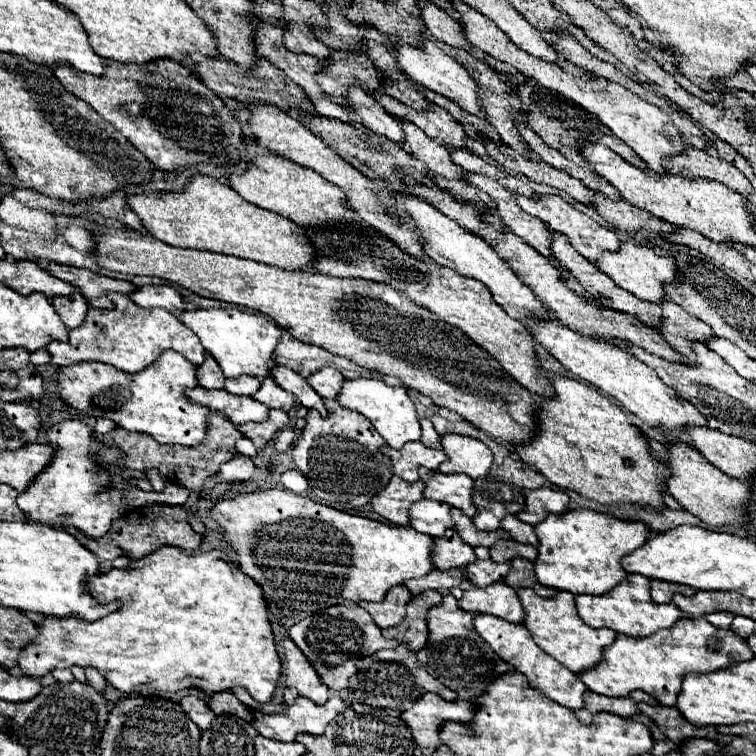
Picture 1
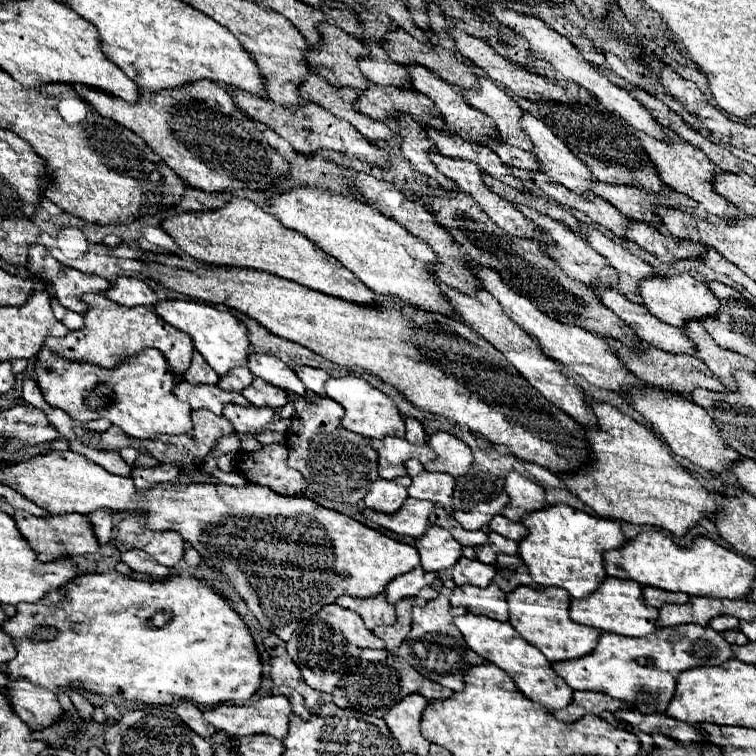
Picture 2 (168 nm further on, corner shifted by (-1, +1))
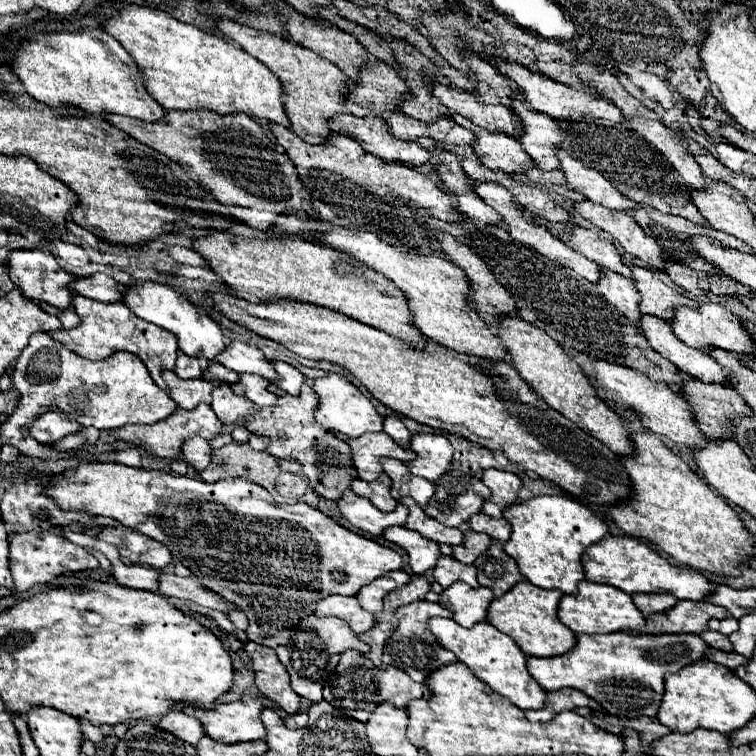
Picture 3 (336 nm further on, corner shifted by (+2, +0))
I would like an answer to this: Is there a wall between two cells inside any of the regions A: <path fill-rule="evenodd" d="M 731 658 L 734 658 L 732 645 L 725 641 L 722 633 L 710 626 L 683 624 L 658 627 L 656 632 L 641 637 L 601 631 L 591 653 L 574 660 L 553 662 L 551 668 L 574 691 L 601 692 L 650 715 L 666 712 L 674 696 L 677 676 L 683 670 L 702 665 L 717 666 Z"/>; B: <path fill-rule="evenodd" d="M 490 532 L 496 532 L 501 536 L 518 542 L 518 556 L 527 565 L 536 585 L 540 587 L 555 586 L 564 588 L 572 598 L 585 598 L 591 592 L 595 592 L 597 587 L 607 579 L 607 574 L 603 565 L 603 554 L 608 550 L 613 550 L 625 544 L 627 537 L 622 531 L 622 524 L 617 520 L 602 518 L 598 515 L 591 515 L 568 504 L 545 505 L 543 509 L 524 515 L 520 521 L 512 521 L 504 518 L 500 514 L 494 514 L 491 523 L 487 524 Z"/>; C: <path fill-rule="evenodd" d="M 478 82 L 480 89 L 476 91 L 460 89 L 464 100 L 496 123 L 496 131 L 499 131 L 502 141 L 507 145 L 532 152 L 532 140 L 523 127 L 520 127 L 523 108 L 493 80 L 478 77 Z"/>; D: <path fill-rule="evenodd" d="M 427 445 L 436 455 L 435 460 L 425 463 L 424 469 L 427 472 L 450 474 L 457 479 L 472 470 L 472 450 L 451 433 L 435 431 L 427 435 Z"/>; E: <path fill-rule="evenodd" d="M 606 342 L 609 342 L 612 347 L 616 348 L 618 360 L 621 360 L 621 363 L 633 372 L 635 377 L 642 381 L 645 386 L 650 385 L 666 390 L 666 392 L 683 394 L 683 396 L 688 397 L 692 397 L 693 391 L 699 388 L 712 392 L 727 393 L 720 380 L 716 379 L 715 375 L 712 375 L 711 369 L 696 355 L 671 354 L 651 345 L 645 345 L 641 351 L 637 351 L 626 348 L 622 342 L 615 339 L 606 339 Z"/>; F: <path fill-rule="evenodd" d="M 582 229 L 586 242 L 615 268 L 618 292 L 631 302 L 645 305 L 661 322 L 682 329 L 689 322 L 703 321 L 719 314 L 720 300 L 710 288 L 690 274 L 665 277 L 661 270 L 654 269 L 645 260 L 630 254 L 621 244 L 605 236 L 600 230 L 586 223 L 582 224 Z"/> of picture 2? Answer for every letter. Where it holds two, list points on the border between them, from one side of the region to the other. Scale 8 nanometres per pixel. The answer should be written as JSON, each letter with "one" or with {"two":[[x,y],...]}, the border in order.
{"A":"one","B":{"two":[[520,520],[520,523],[526,529],[526,534],[518,543]]},"C":"one","D":"one","E":"one","F":{"two":[[661,274],[647,277],[639,283],[638,290],[644,304]]}}

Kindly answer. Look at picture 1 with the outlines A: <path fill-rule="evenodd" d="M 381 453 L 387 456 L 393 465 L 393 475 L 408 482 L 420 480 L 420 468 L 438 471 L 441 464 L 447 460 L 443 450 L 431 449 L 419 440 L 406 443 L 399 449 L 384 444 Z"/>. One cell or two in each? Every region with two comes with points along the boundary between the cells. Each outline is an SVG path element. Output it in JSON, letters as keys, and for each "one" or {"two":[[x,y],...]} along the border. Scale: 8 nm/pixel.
{"A":"one"}

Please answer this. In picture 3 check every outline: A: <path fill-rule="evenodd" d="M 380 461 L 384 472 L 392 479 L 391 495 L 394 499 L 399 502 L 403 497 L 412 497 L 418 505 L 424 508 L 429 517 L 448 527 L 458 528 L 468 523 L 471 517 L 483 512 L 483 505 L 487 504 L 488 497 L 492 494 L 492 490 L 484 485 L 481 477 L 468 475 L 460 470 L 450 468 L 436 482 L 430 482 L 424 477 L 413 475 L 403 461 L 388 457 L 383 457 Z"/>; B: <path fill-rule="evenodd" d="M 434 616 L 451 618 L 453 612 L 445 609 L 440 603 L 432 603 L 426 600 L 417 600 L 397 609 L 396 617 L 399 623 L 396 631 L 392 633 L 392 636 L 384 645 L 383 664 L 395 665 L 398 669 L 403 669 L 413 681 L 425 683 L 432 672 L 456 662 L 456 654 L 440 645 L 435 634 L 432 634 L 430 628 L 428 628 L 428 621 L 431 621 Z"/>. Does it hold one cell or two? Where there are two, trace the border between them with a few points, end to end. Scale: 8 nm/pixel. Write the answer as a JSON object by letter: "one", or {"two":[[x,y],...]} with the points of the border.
{"A":{"two":[[435,482],[435,491],[424,508]]},"B":"one"}

